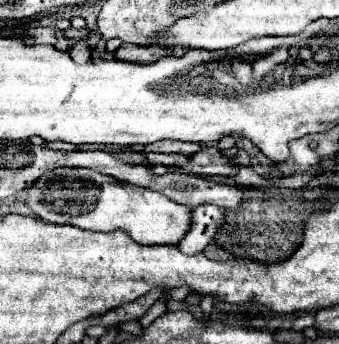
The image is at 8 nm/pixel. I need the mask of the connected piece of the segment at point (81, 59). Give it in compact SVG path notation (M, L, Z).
M77 41L77 45L69 51L69 55L73 57L73 61L75 61L75 63L85 63L85 61L89 61L89 59L91 59L91 51L87 49L85 41Z

